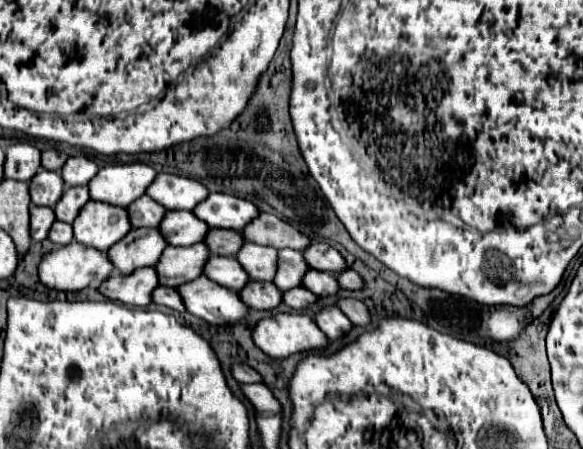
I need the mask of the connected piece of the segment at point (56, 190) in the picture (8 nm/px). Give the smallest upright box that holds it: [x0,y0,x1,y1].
[30,170,64,206]

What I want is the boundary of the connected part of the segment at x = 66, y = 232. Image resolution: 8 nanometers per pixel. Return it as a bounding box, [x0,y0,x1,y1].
[48,222,72,246]

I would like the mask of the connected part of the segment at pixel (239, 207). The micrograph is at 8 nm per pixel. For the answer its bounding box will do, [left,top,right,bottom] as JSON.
[194,194,258,230]

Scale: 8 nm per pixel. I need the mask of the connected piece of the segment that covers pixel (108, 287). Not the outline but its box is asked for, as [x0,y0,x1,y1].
[98,266,158,308]

